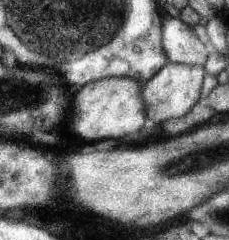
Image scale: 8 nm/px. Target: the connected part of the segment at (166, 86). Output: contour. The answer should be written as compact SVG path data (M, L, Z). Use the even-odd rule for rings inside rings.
M166 63L152 78L142 83L140 96L146 118L155 124L163 123L168 119L184 116L200 98L201 84L205 70L198 65L181 65L180 63Z

